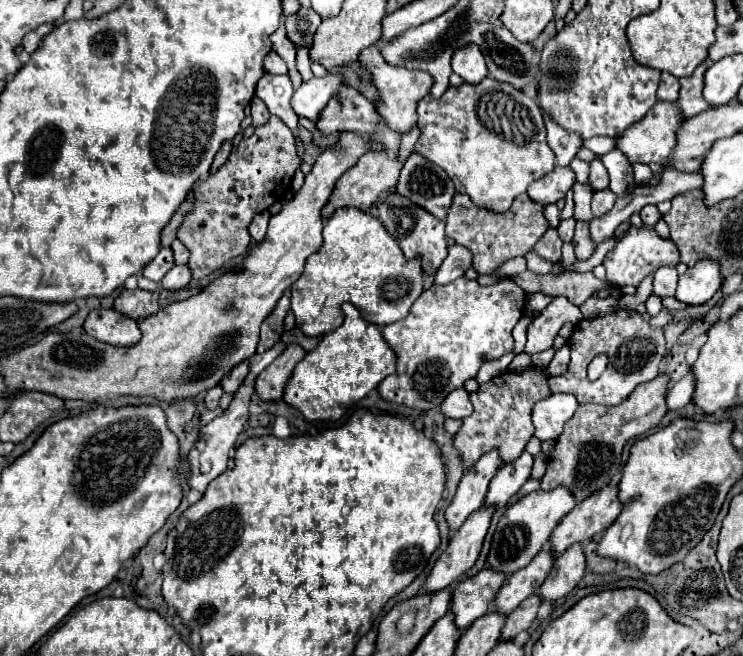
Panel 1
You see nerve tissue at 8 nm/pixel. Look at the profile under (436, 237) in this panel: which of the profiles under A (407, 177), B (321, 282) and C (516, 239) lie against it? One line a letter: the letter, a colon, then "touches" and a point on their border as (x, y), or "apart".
A: touches (419, 206)
B: touches (399, 246)
C: touches (444, 229)

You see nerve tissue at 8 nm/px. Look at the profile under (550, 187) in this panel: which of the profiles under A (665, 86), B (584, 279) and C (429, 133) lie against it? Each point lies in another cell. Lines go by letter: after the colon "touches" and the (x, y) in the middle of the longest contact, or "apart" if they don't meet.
A: apart
B: apart
C: touches (540, 177)

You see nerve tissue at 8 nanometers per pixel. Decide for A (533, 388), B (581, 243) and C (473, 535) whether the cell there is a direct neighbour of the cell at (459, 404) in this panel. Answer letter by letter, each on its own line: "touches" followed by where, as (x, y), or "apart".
A: touches (471, 405)
B: apart
C: apart

